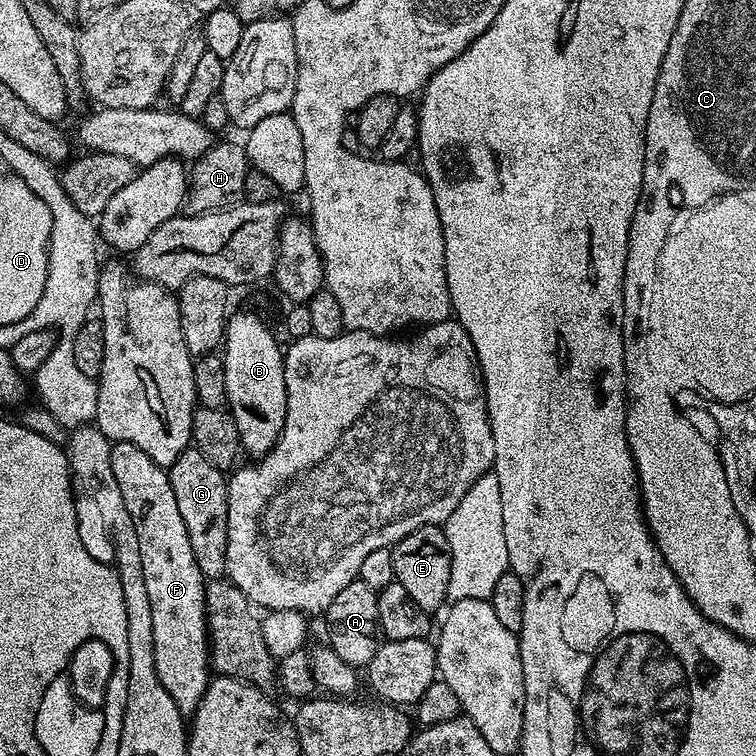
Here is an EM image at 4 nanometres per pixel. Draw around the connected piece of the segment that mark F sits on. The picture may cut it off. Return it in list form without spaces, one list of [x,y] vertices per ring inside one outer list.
[[[118,440],[112,445],[110,470],[114,470],[114,478],[118,481],[118,487],[122,490],[122,502],[126,502],[126,510],[130,510],[130,514],[134,518],[136,533],[138,534],[138,550],[142,554],[142,574],[146,578],[146,594],[150,594],[150,611],[154,617],[154,670],[158,670],[158,682],[162,682],[162,686],[166,686],[166,694],[170,694],[170,698],[174,698],[174,706],[178,706],[180,712],[191,714],[196,711],[196,707],[202,702],[204,691],[208,689],[210,679],[208,611],[204,601],[206,578],[198,570],[198,562],[194,562],[194,550],[190,550],[190,534],[186,534],[186,522],[182,522],[182,514],[178,511],[178,501],[174,499],[174,490],[170,490],[170,478],[166,469],[158,466],[158,462],[154,462],[154,458],[150,458],[150,454],[146,454],[143,450],[138,450],[138,446],[134,446],[130,442]]]

